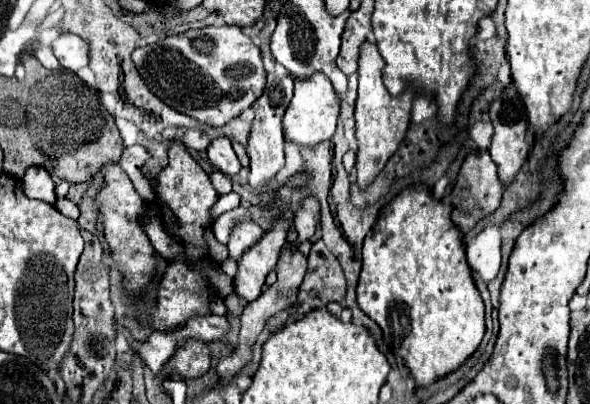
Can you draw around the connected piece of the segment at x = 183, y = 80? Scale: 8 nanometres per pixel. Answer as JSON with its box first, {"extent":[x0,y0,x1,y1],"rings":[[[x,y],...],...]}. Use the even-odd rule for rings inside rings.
{"extent":[132,26,266,126],"rings":[[[206,26],[136,48],[132,60],[148,88],[168,106],[204,124],[224,126],[250,108],[266,86],[260,48],[240,26]]]}

